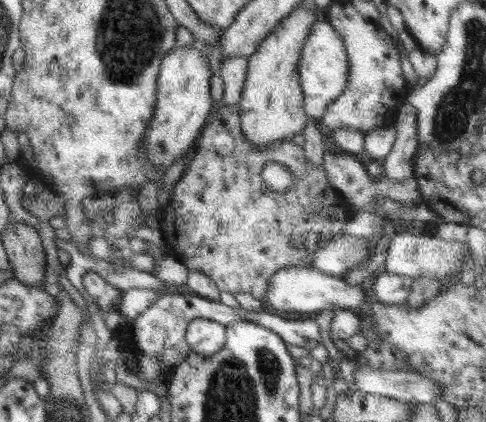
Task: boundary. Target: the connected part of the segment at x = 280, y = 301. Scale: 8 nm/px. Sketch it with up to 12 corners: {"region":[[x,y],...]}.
{"region":[[312,266],[274,273],[262,302],[317,314],[366,302],[363,284]]}

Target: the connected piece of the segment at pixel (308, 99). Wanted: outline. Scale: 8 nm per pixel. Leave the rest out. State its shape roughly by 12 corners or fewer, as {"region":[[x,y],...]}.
{"region":[[329,23],[313,24],[297,71],[320,119],[346,88],[349,62]]}

